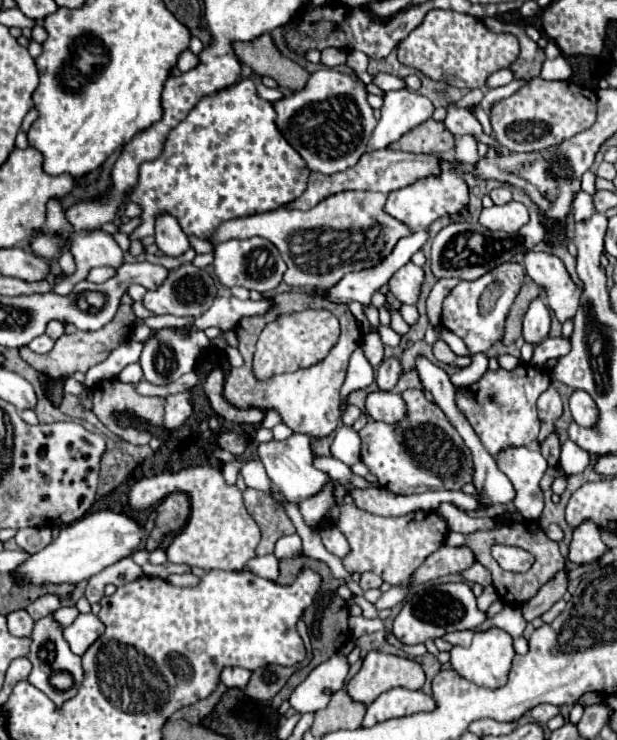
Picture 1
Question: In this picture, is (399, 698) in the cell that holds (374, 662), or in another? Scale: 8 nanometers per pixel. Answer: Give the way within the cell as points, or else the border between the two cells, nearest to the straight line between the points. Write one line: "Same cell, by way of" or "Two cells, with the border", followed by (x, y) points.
Two cells, with the border (366, 706), (373, 703), (385, 691), (395, 687), (421, 690)

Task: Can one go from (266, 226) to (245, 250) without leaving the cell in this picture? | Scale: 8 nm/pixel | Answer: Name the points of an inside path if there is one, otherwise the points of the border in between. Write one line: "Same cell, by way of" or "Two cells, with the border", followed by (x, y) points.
Two cells, with the border (214, 246), (225, 241), (245, 240), (258, 236), (271, 241), (279, 250), (283, 261), (287, 264), (287, 270), (282, 280), (283, 285)

